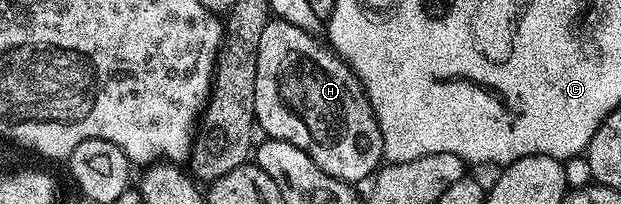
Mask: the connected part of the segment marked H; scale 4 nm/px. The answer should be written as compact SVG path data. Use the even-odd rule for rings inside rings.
M272 18L267 22L264 26L264 34L260 34L260 50L256 54L256 102L254 103L254 119L257 127L263 128L269 139L292 142L292 146L304 150L304 154L308 154L312 158L312 162L316 162L316 166L320 166L320 170L324 170L332 178L345 180L347 184L354 186L357 185L357 180L362 180L365 176L367 178L373 177L383 163L384 157L382 154L380 126L376 122L376 114L372 110L369 98L366 96L366 87L358 81L358 75L355 74L350 65L333 48L327 46L323 41L322 45L318 39L319 37L315 33L306 32L305 29L296 26L292 22L284 22L277 18Z

